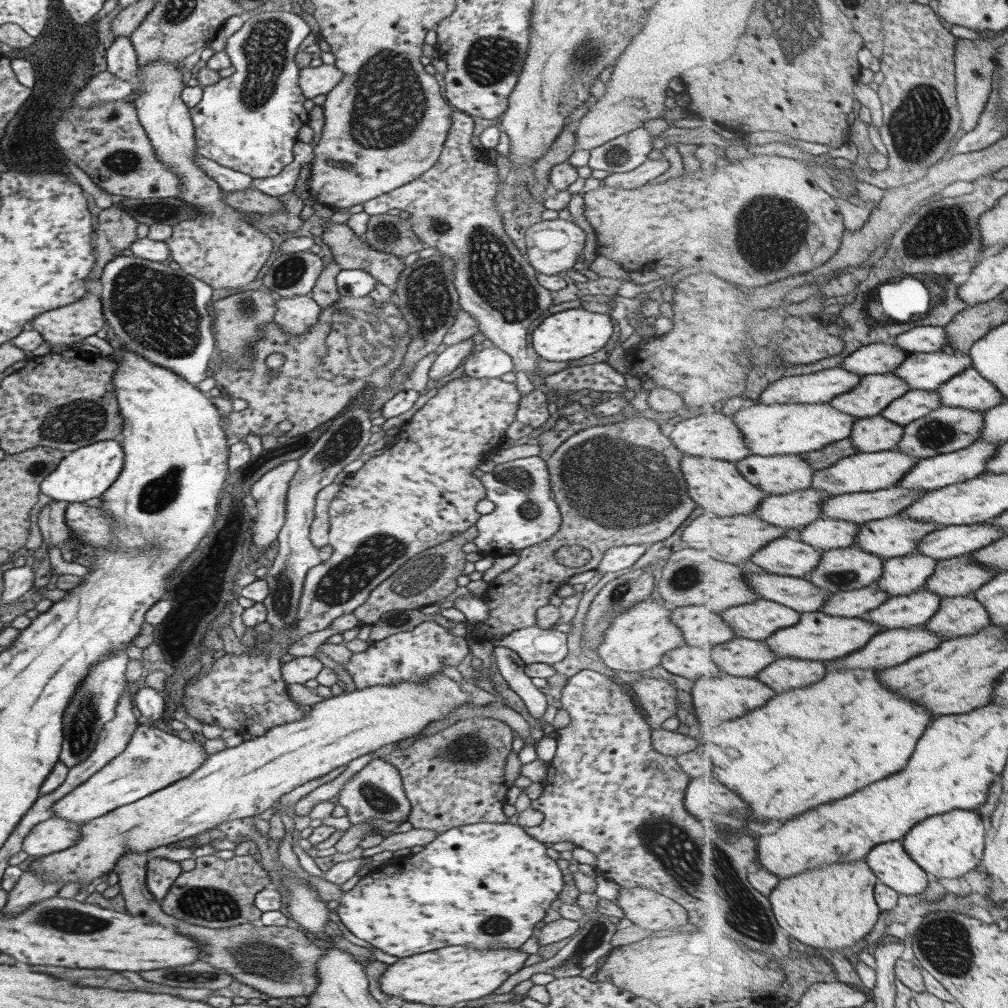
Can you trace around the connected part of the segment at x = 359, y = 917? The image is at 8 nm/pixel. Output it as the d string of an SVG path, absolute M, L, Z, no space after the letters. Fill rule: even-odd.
M475 823L440 832L421 851L391 860L361 877L337 899L333 918L355 938L399 959L443 946L513 949L531 936L562 886L555 860L547 856L544 844L531 839L523 827L511 823Z

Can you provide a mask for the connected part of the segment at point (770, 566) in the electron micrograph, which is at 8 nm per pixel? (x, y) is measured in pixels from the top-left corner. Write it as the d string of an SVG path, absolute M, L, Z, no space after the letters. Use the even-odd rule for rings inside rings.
M789 536L771 541L755 554L755 564L773 574L805 576L822 564L824 553L799 537Z

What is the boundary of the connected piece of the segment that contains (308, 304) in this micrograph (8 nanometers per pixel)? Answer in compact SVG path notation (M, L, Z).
M307 295L280 297L275 301L273 321L281 327L285 335L305 333L315 324L319 316L319 305Z

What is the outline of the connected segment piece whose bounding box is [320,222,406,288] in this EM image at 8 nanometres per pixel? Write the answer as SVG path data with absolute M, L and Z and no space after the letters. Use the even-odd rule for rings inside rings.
M323 222L322 242L328 246L333 260L343 269L359 269L368 272L377 283L395 286L399 272L406 266L403 259L373 249L363 238L357 237L346 224Z

